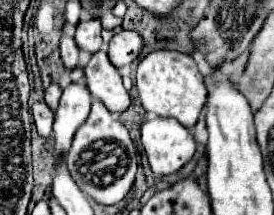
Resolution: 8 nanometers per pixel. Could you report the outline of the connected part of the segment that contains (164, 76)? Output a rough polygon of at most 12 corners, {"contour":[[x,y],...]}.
{"contour":[[191,55],[139,63],[143,109],[195,127],[207,89]]}

